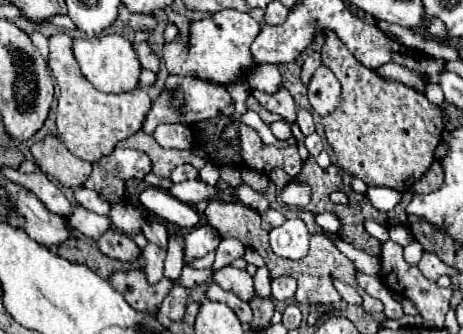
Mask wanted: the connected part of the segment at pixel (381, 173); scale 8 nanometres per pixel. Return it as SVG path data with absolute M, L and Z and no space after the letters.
M333 31L325 37L321 59L343 87L339 107L321 119L337 165L369 187L379 185L399 193L409 191L435 161L435 149L443 133L441 109L431 105L423 93L385 81L373 69L363 67Z

